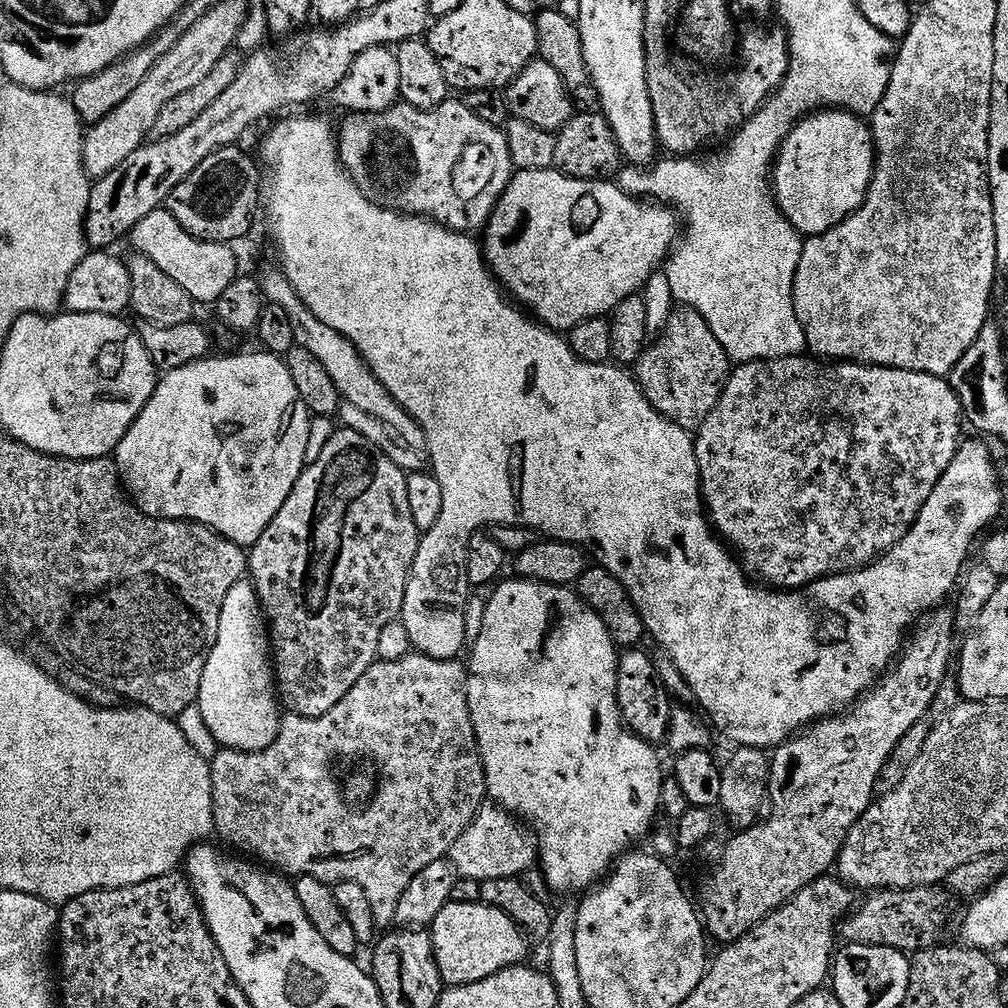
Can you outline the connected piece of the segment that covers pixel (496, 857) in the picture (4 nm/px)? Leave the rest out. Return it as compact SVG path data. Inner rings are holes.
M485 802L470 826L459 836L450 853L450 863L457 877L464 880L497 880L498 878L520 878L539 859L537 835L507 808L495 802Z

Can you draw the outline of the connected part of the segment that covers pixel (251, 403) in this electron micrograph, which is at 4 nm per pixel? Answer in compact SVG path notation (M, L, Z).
M259 351L244 352L241 356L213 355L181 368L165 371L159 377L150 402L146 402L139 418L132 423L114 453L116 467L120 469L120 479L124 481L129 497L145 514L159 520L191 520L194 524L207 524L218 533L228 530L224 528L232 528L231 535L238 538L240 547L245 550L251 549L260 541L261 534L268 529L270 522L274 522L276 511L284 505L286 498L290 498L298 478L304 473L309 463L306 458L306 446L310 442L310 426L314 419L314 413L294 382L287 363L274 352Z

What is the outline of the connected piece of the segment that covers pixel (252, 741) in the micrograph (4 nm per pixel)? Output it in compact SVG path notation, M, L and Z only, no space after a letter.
M251 579L238 581L230 594L226 594L216 645L202 674L199 708L205 726L212 731L221 749L261 752L269 748L280 734L282 704L278 699L270 628Z

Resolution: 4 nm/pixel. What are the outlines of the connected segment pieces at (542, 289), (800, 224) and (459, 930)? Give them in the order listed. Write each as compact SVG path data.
M555 167L539 168L538 170L520 170L513 175L511 182L506 186L506 190L500 195L500 200L496 204L496 209L492 211L486 227L483 229L482 247L486 257L486 263L496 274L496 279L501 285L537 321L547 324L549 328L567 334L572 331L578 322L586 322L595 316L607 317L616 311L618 305L626 302L626 298L637 295L641 291L640 287L655 274L661 271L662 265L667 261L678 237L682 232L682 220L679 215L669 205L661 202L649 202L647 199L635 200L628 192L623 192L616 184L608 184L607 179L603 180L579 180L573 176L568 176Z
M817 110L798 121L784 139L772 170L772 186L777 204L801 236L820 236L838 226L860 209L876 170L876 145L872 129L855 112Z
M458 900L450 902L430 925L434 954L445 985L461 988L464 984L482 982L502 970L515 968L527 961L524 959L528 956L529 937L505 912L491 904L467 904L464 900Z

